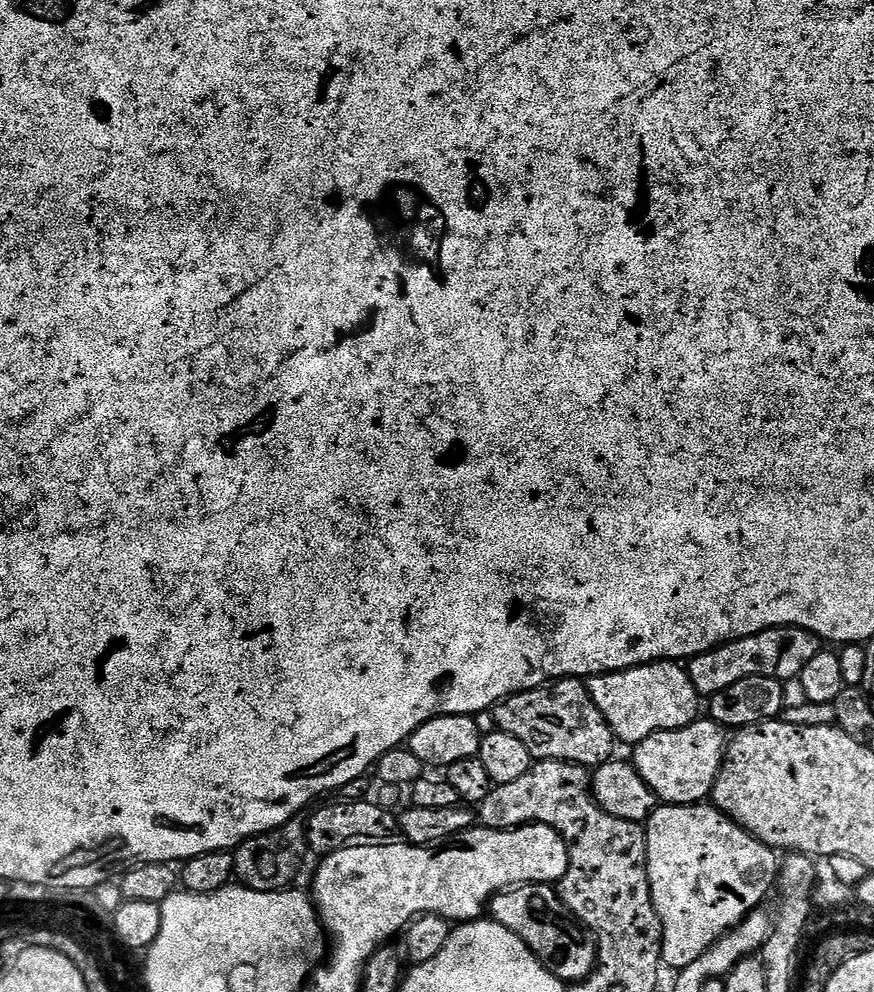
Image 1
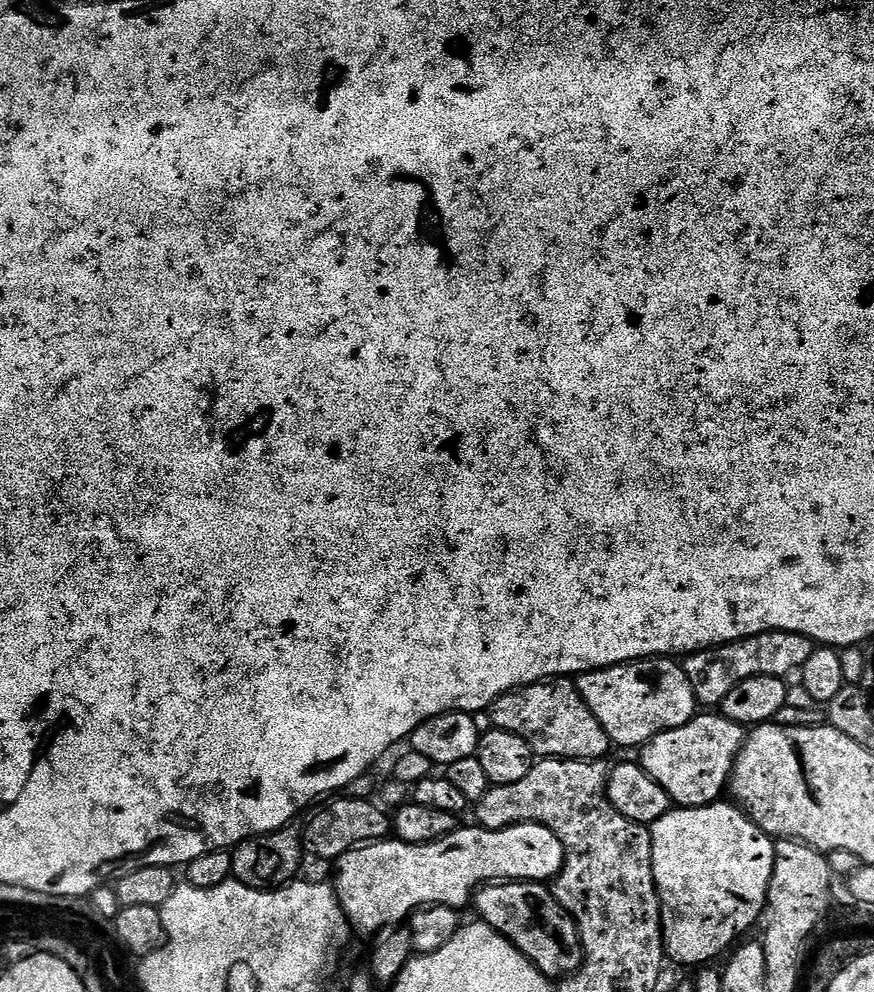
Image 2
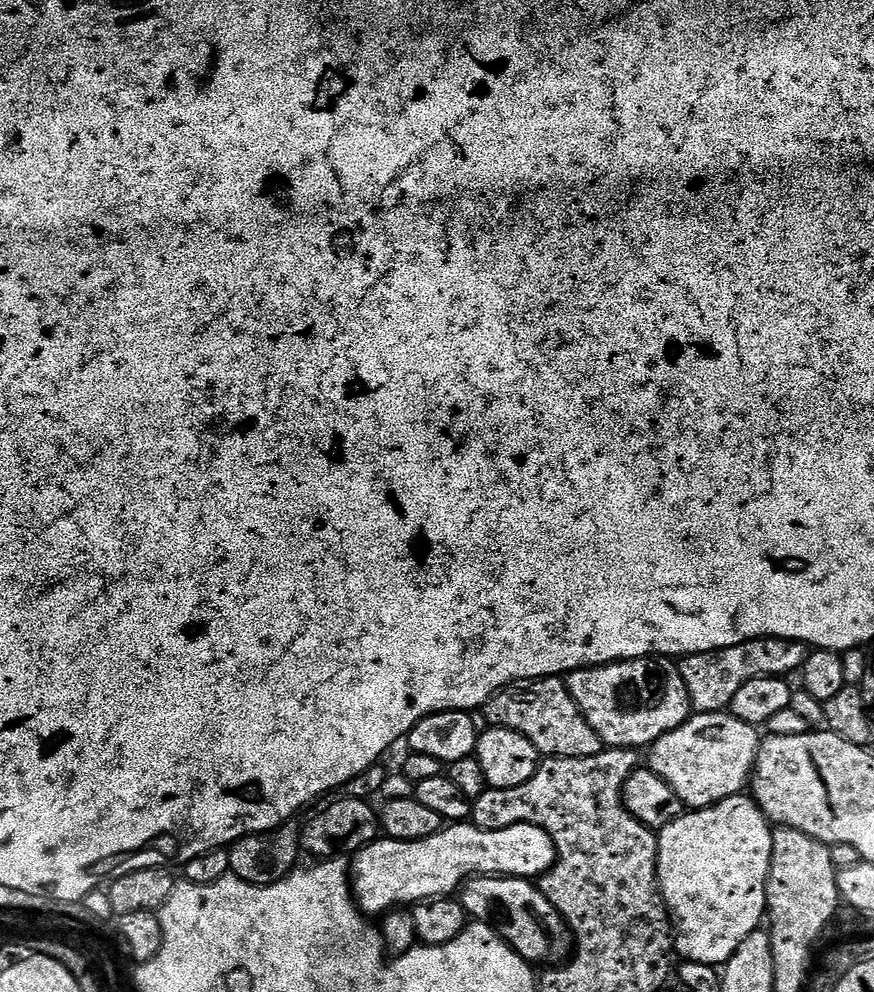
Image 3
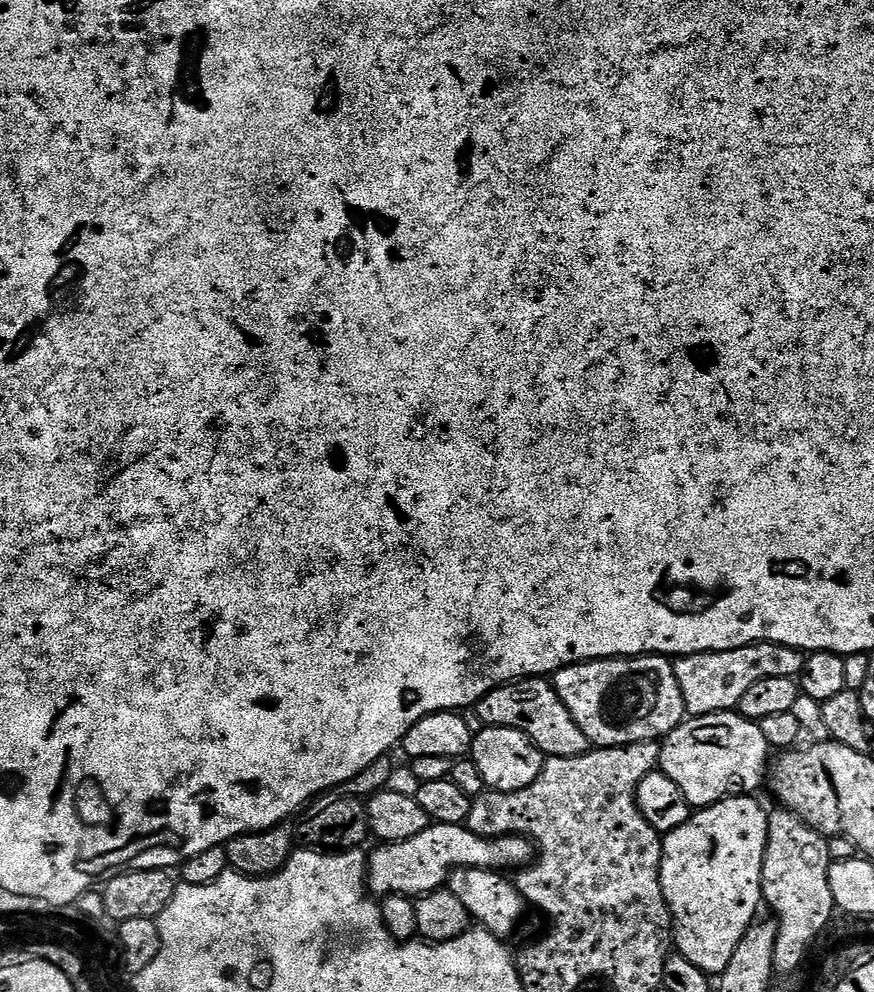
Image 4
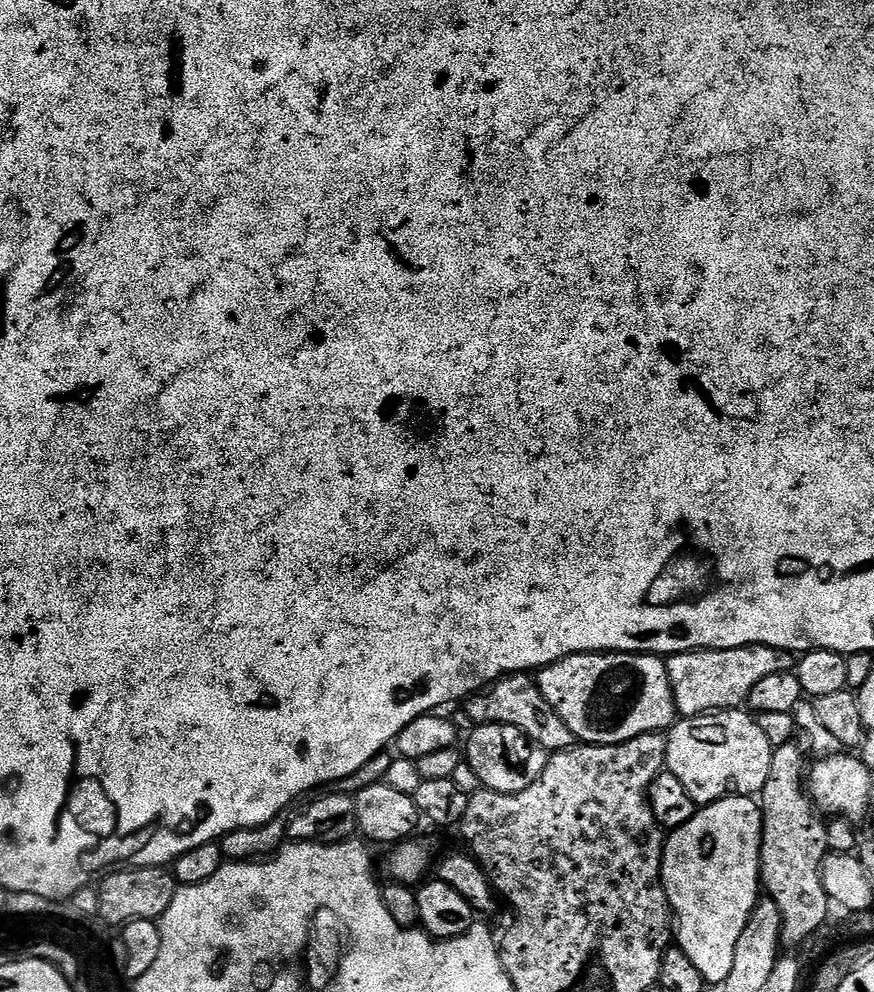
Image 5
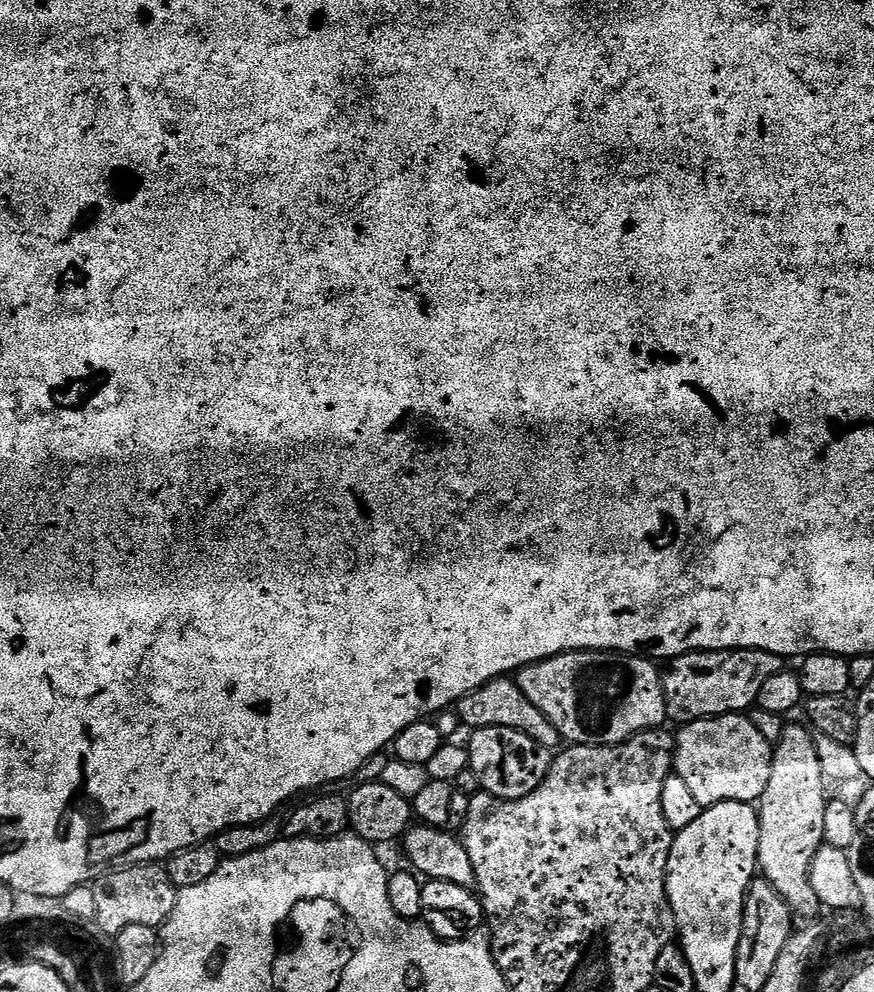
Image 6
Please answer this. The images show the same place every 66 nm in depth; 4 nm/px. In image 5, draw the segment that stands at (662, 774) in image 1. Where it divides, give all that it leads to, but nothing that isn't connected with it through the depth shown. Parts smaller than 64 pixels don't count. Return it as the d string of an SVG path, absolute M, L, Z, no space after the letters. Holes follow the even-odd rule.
M721 710L703 716L690 716L680 718L673 723L670 731L667 733L666 739L666 758L664 759L667 771L674 774L674 778L678 778L678 782L682 782L682 786L686 786L686 794L690 794L690 798L697 806L713 804L715 800L723 800L725 796L751 796L755 797L766 786L766 782L770 778L770 770L772 769L772 753L773 748L770 742L766 742L766 734L762 734L762 730L758 730L755 719L747 711L744 710Z

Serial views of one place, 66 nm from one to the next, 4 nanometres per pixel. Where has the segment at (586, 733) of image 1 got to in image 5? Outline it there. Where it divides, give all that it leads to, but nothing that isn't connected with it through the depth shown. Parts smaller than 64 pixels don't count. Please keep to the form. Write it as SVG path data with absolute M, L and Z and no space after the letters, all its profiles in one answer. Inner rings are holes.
M513 674L496 681L495 684L483 689L479 694L469 696L467 700L463 701L462 708L464 708L465 714L472 719L473 725L505 724L514 726L518 730L522 730L522 734L529 736L535 744L541 744L544 751L549 754L564 752L577 743L576 736L570 734L570 726L566 726L566 722L562 722L562 718L558 716L554 706L550 706L550 702L546 702L546 698L540 693L535 679L528 674Z

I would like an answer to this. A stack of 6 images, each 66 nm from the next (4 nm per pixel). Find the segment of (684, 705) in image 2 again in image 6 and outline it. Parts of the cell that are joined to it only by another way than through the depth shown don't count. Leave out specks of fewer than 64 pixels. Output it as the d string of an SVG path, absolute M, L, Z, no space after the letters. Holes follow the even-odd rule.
M563 652L557 656L551 656L545 660L539 660L536 664L527 664L521 668L518 673L518 683L520 689L550 722L554 722L554 728L558 734L569 745L578 744L621 744L622 741L628 740L631 736L637 736L640 732L650 732L661 727L660 723L668 720L668 711L666 710L666 698L664 697L664 682L662 679L661 669L656 669L651 659L643 654L625 654L622 652Z

